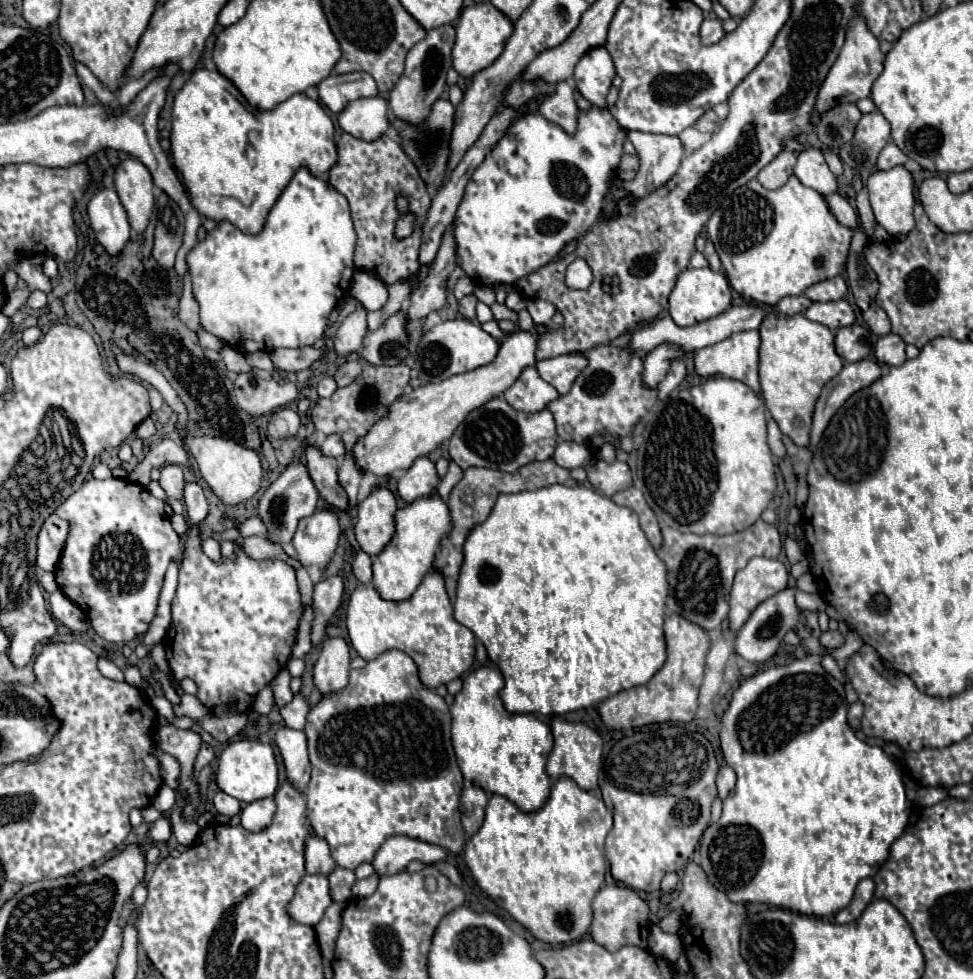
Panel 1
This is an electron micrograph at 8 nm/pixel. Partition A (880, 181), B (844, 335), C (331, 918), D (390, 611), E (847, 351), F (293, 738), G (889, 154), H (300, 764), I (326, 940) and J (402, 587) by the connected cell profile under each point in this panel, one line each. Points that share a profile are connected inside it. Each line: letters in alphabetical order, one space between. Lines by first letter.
A
B E
C I
D
F H
G
J

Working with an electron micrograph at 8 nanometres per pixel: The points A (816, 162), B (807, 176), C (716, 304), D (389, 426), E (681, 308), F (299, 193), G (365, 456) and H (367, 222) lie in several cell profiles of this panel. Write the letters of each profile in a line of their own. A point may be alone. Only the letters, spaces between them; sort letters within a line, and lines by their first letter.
A B
C E
D G
F
H

